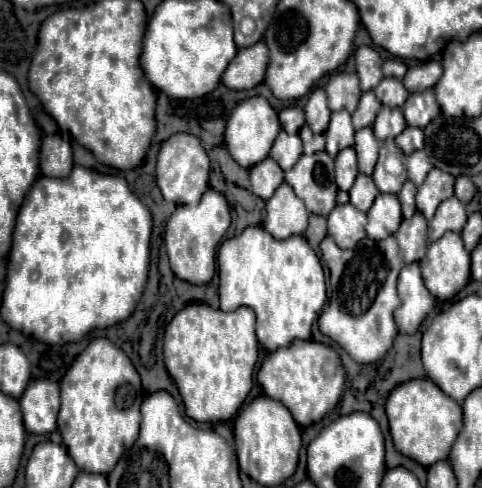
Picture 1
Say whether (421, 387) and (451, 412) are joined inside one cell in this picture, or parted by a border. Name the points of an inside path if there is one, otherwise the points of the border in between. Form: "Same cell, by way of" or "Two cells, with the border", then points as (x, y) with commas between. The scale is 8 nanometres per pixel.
Same cell, by way of (439, 396)

